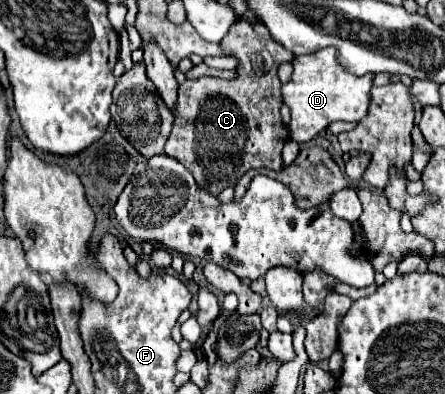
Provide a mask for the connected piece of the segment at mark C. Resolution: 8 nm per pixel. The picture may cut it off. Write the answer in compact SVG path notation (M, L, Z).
M244 18L236 20L230 26L230 32L220 42L226 56L232 56L238 60L236 78L222 80L222 78L198 78L198 80L186 80L178 88L178 102L172 108L174 114L174 126L166 140L164 154L180 160L194 176L196 184L200 188L206 188L212 196L218 196L224 188L232 186L240 176L244 176L252 168L270 168L274 172L280 172L284 168L282 162L282 146L290 140L288 128L284 126L280 118L280 80L278 80L278 66L284 62L292 62L294 56L286 52L280 44L276 44L266 28L258 22L248 22Z

